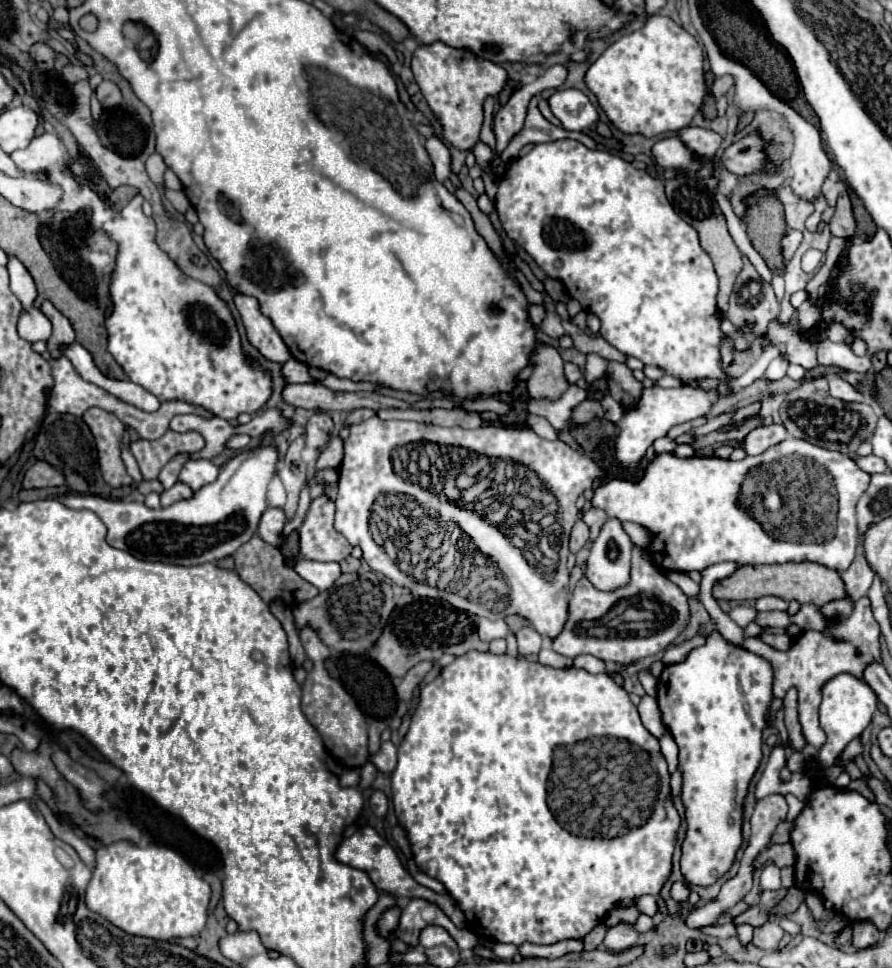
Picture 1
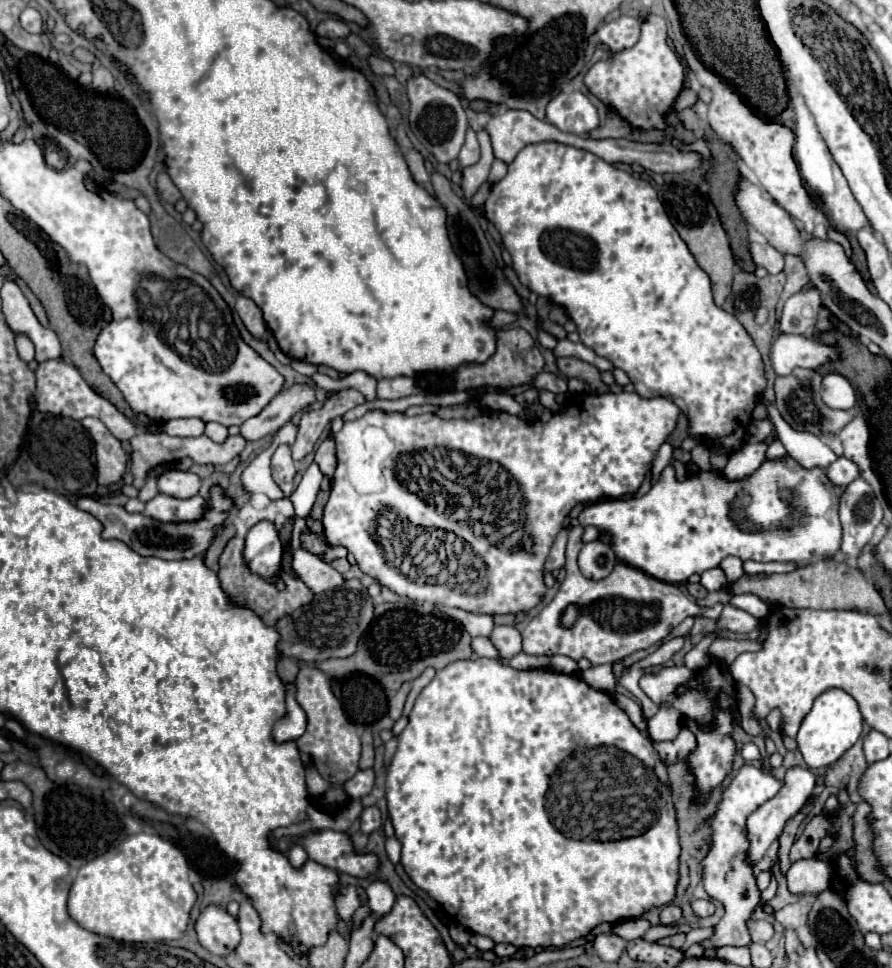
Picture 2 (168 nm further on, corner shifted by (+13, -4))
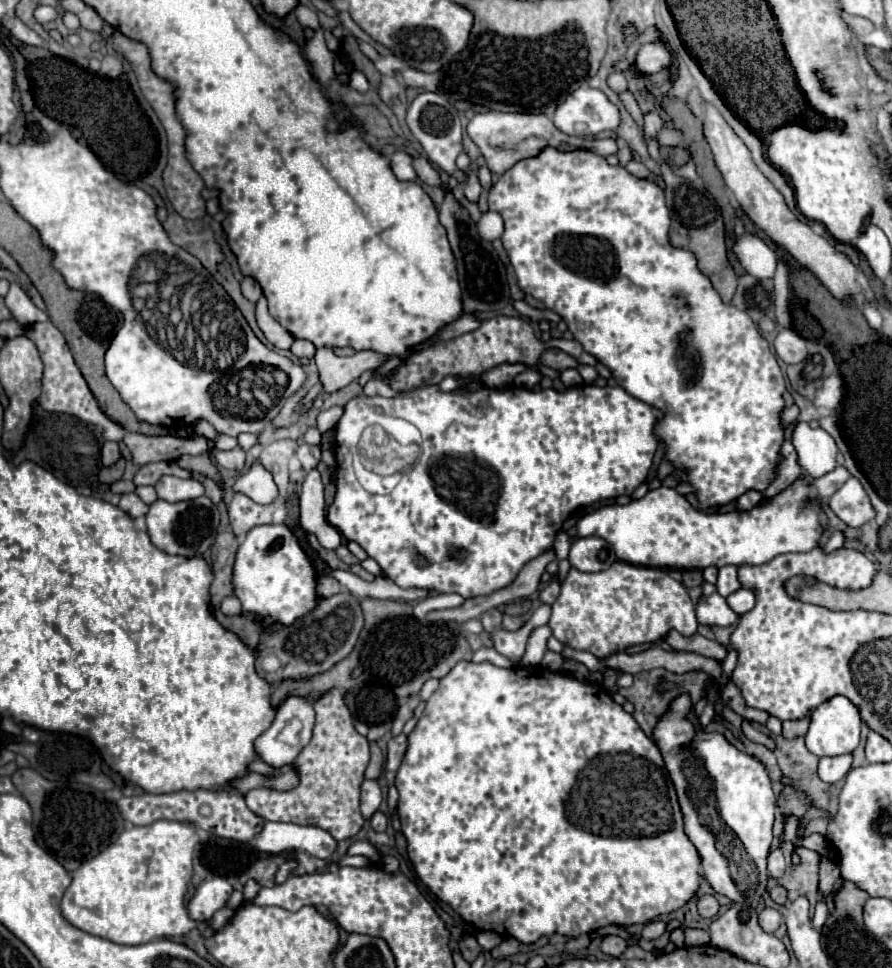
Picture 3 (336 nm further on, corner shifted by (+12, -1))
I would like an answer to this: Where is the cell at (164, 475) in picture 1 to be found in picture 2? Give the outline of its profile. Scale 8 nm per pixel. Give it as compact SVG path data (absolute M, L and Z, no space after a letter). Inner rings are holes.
M164 465L164 467L156 467L154 471L150 471L150 475L148 475L148 479L146 479L146 485L140 489L140 495L138 495L138 499L140 501L148 501L148 499L152 499L152 497L156 497L158 495L158 487L156 487L156 481L158 481L158 477L164 473L164 471L168 471L170 469L170 465Z

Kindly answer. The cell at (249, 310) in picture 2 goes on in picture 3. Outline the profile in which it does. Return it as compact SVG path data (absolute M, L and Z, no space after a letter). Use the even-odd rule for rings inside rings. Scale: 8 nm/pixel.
M245 276L245 278L243 278L241 290L243 290L243 296L245 296L247 300L253 300L253 302L257 302L259 296L261 296L261 286L259 286L259 282L257 282L255 278L251 278L251 276Z

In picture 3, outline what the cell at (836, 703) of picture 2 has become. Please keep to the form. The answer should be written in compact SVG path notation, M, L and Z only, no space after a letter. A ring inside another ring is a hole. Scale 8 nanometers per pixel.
M835 696L811 714L805 742L815 756L839 756L859 746L859 732L861 718L857 708L845 696Z

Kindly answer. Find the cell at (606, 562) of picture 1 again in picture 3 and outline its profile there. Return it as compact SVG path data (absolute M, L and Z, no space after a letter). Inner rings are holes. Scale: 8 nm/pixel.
M597 536L577 538L569 550L569 562L581 572L601 572L617 560L613 548Z

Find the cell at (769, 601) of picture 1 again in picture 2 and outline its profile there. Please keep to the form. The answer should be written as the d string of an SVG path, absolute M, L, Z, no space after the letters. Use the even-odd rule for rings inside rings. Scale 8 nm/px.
M734 595L730 603L732 603L734 607L738 607L738 609L748 611L750 615L758 617L760 621L766 619L766 617L772 613L772 607L770 607L766 601L762 601L760 597L756 597L756 595Z

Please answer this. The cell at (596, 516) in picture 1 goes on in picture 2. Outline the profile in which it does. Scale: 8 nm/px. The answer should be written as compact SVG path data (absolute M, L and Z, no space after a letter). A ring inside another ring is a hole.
M570 527L566 549L566 579L562 581L556 597L526 625L522 631L524 653L528 655L566 655L574 661L586 657L592 665L604 665L618 661L634 651L642 651L662 641L672 627L680 625L686 617L702 616L712 620L720 617L723 606L717 603L701 607L692 603L676 585L652 579L644 571L618 563L614 571L600 581L590 581L580 575L576 565L578 539L582 539L584 527ZM568 605L580 609L572 627L564 629L560 617Z

